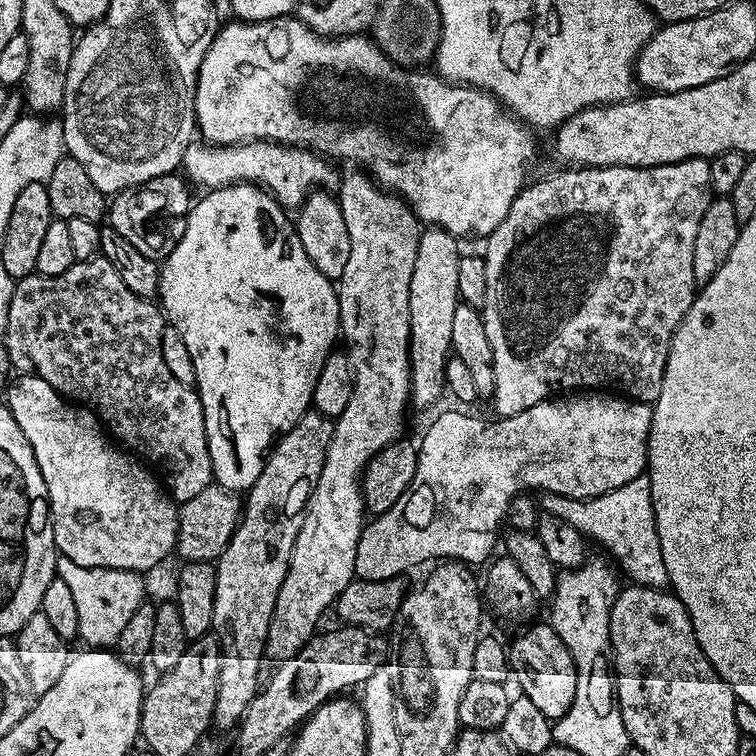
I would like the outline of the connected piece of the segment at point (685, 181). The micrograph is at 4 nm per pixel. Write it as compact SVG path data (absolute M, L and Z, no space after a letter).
M683 160L653 168L627 168L616 164L613 168L572 166L567 170L569 172L556 172L533 184L531 181L521 188L506 218L502 218L500 225L487 237L485 244L488 245L482 249L486 262L486 302L482 315L486 338L490 338L490 350L494 350L494 390L490 403L496 407L495 415L500 418L522 414L522 410L530 410L530 406L538 406L538 402L569 390L611 390L630 401L655 405L658 394L662 394L670 342L682 318L686 318L686 310L690 310L696 301L698 285L694 278L694 242L698 238L698 222L702 222L706 206L714 199L708 160Z

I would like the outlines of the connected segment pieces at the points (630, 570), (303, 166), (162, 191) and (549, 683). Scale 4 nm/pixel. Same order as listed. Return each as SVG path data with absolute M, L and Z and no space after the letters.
M647 474L638 476L609 493L595 496L592 500L575 500L562 494L546 492L539 497L538 504L545 513L562 518L562 521L576 527L585 537L592 540L594 538L598 543L604 544L605 550L609 552L607 555L615 561L623 575L625 572L629 576L627 579L631 583L647 588L669 587L666 562L662 558L662 546L658 542L658 526Z
M193 140L183 152L182 165L183 171L188 171L187 179L193 185L204 183L203 187L208 190L224 188L237 181L259 182L270 189L286 210L299 209L309 192L317 186L327 185L324 183L332 176L328 167L329 161L312 149L264 140L233 145L210 145L202 140Z
M169 174L150 178L150 182L142 182L138 186L117 192L111 197L106 213L106 220L111 228L118 230L118 234L128 239L140 253L146 254L146 258L157 262L163 261L164 257L169 256L174 250L176 241L180 239L180 234L184 230L185 217L190 211L189 185L183 179L180 181L178 177L179 175Z
M551 623L535 624L525 627L521 631L525 632L510 644L508 648L510 672L514 677L514 684L516 680L522 695L530 698L530 702L534 702L534 706L538 706L538 710L542 710L542 714L546 714L548 720L555 722L566 714L566 710L570 710L574 702L574 694L578 690L576 659L564 645L562 638L558 638Z

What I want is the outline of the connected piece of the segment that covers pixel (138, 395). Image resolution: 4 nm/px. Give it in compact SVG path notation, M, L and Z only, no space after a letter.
M97 254L91 260L76 261L66 274L33 274L15 281L2 347L8 351L9 365L17 373L50 382L59 396L96 415L113 441L131 450L157 473L165 472L169 497L183 502L213 487L214 477L200 395L193 385L178 382L178 378L170 374L166 362L162 362L162 330L165 326L163 311L152 300L134 294L134 290L118 278L118 270L114 270L112 263Z

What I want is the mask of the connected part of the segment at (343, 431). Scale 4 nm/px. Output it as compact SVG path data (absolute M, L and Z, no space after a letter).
M348 170L340 184L338 199L342 206L342 218L346 218L346 231L350 233L350 262L346 262L346 270L342 270L338 295L340 331L343 343L344 340L348 343L346 355L352 366L352 393L350 402L346 402L346 410L342 410L342 414L335 417L322 474L318 474L318 482L304 507L302 526L294 542L290 566L278 590L278 602L274 606L266 649L267 655L271 659L273 656L273 661L276 662L293 656L310 637L316 635L321 627L320 619L323 618L324 611L327 608L329 611L342 594L342 590L346 590L346 586L350 586L350 582L357 579L358 542L366 523L362 491L364 467L370 462L370 458L374 458L374 454L378 454L378 450L393 443L401 435L404 411L409 411L410 408L410 274L414 274L414 258L418 255L421 221L417 220L411 208L396 193L381 188L375 180L360 170Z

